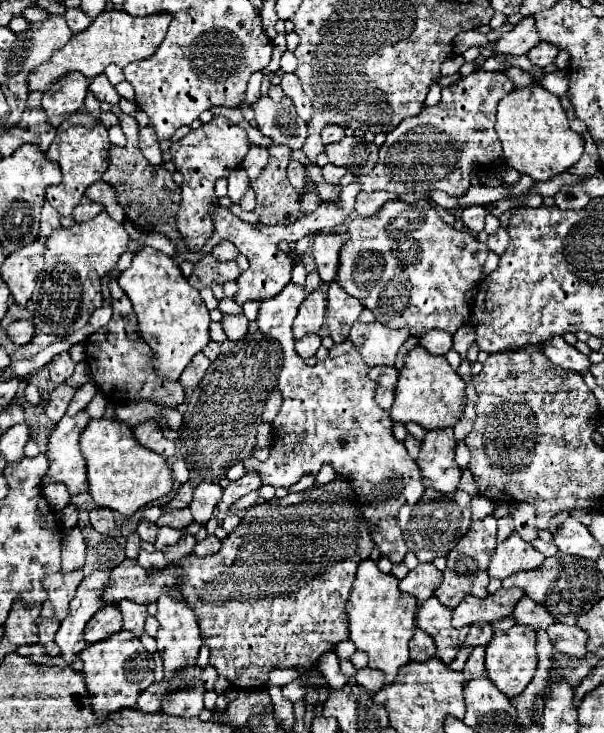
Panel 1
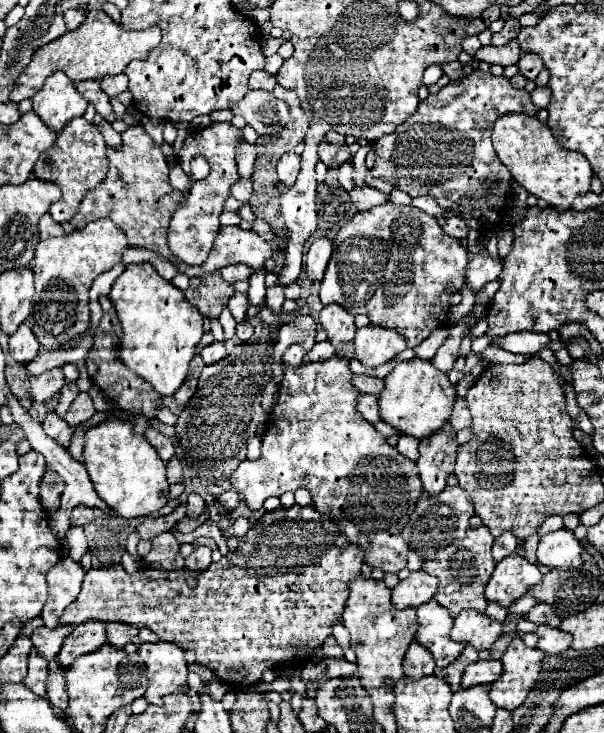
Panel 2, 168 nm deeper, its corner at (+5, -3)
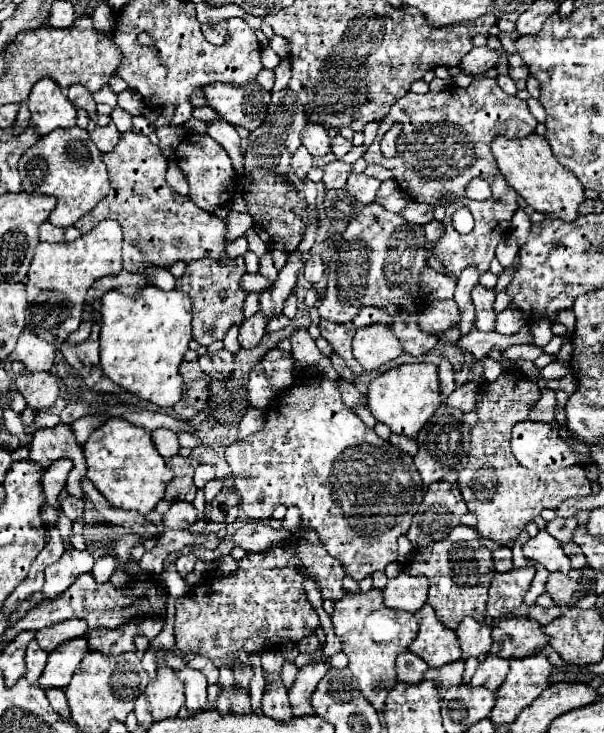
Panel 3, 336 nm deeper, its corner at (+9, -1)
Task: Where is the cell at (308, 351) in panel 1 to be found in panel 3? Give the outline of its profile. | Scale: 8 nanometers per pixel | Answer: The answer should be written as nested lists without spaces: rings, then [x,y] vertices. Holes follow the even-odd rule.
[[[272,349],[264,355],[262,371],[268,377],[272,389],[284,391],[284,389],[288,389],[288,385],[292,385],[292,379],[294,379],[292,365],[294,365],[294,359],[290,355],[282,353],[280,349]]]

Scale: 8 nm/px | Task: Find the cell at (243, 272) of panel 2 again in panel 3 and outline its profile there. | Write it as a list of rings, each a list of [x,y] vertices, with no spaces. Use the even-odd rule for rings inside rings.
[[[246,273],[242,277],[242,289],[246,293],[262,293],[264,289],[268,289],[268,285],[272,285],[272,281],[266,279],[266,277],[262,277],[262,275],[258,275],[258,273],[256,275]]]

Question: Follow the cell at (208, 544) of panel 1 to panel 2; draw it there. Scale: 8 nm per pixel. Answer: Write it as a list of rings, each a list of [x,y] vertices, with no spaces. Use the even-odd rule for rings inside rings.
[[[200,545],[200,547],[196,547],[194,549],[194,553],[190,555],[190,557],[186,557],[186,567],[188,569],[206,569],[210,563],[212,563],[212,559],[210,559],[210,555],[212,555],[212,549],[210,547],[206,547],[206,545]]]

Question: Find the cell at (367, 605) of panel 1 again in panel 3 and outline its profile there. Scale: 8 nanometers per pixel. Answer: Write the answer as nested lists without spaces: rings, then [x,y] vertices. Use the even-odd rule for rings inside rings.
[[[370,589],[366,593],[346,593],[340,601],[336,601],[332,623],[334,623],[334,633],[342,641],[342,651],[350,659],[348,667],[358,679],[360,693],[364,693],[364,697],[374,705],[374,709],[382,713],[386,705],[386,697],[390,689],[396,685],[394,661],[416,639],[418,633],[416,617],[408,611],[400,613],[396,609],[384,607],[382,591]]]

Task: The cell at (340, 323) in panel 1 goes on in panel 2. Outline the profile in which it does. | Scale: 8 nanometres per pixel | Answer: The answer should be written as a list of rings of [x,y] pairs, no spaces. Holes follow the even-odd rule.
[[[334,303],[334,305],[322,307],[318,321],[324,327],[324,331],[328,333],[328,341],[336,347],[336,355],[352,357],[354,351],[350,347],[350,341],[354,339],[354,331],[356,331],[354,315]]]

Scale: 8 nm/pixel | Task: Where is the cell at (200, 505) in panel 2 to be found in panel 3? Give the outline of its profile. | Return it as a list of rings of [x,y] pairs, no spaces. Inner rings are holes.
[[[176,501],[172,507],[162,515],[162,523],[168,529],[188,529],[196,521],[196,509],[188,501]]]

